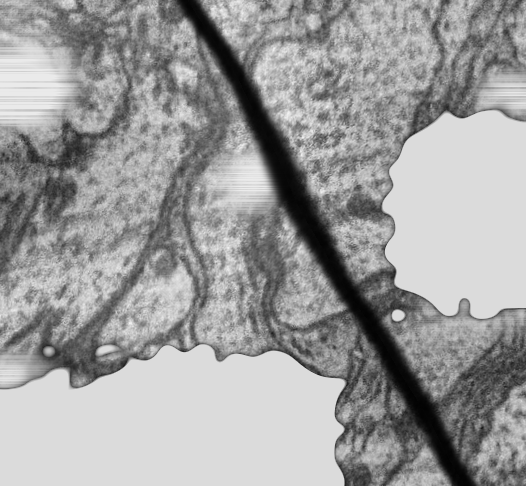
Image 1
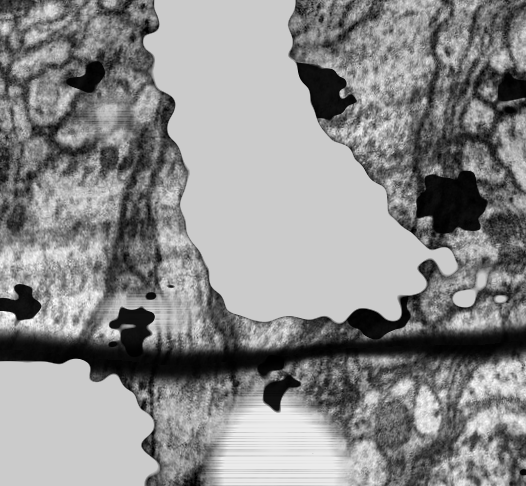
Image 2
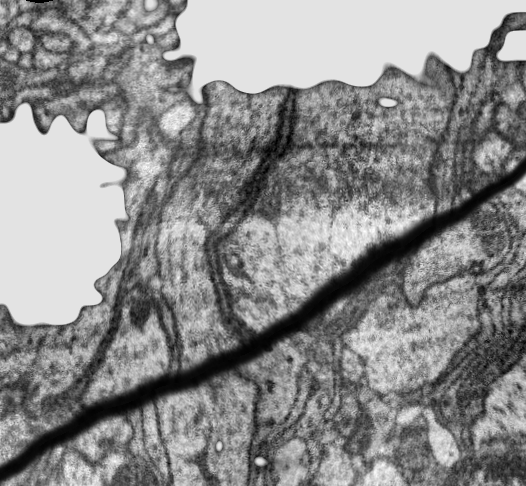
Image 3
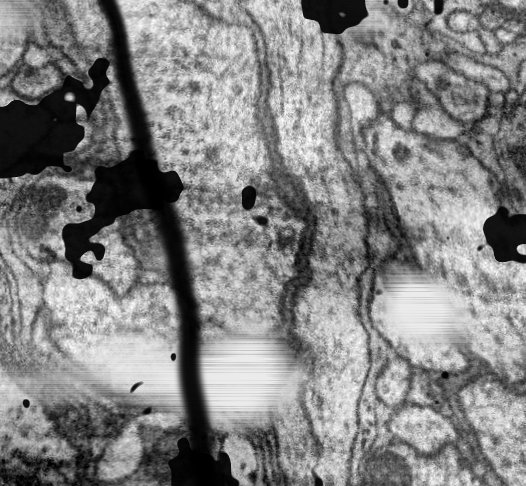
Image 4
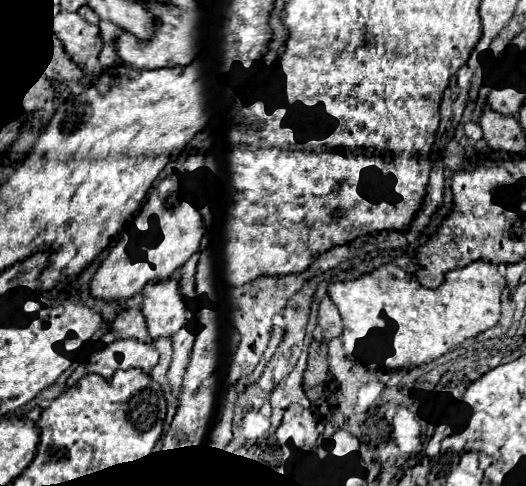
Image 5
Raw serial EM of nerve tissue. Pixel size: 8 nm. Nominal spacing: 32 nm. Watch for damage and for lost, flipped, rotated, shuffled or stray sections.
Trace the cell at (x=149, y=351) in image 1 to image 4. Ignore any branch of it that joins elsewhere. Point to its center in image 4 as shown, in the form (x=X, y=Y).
(x=392, y=385)

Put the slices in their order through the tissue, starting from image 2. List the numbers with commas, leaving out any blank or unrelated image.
2, 4, 3, 5, 1

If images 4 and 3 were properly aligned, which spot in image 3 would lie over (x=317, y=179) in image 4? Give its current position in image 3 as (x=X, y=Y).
(x=201, y=197)

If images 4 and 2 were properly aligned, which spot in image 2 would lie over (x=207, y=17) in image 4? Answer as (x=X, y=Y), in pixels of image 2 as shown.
(x=343, y=44)

